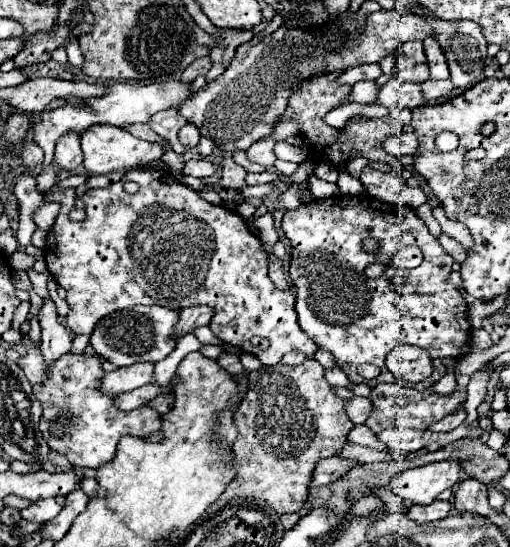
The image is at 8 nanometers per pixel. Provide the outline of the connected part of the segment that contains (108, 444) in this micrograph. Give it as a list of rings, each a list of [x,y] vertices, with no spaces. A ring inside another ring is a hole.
[[[28,337],[22,339],[22,345],[28,349],[28,355],[20,357],[18,365],[32,383],[36,397],[40,399],[44,409],[40,419],[40,431],[46,443],[54,451],[66,455],[72,465],[96,469],[98,465],[114,459],[116,445],[124,435],[146,437],[160,429],[160,415],[148,405],[142,405],[134,411],[120,411],[112,405],[112,397],[106,397],[96,389],[96,381],[102,373],[102,365],[96,357],[66,353],[54,363],[54,367],[46,375],[40,349],[34,347]]]

